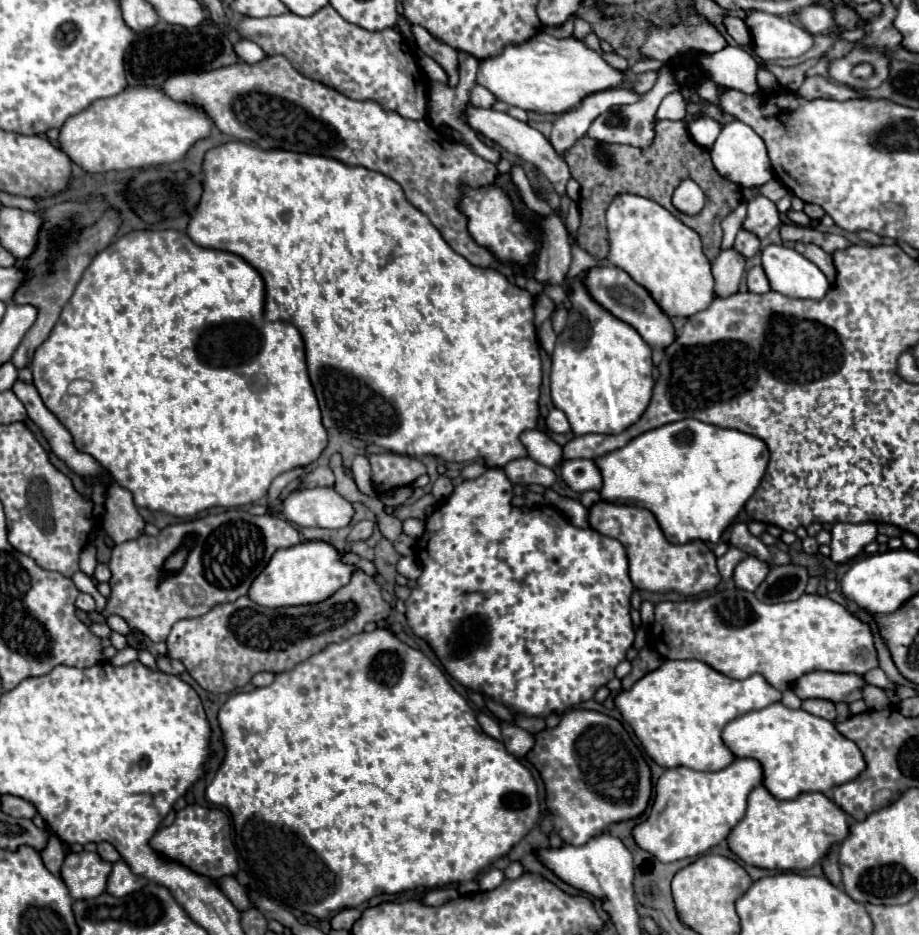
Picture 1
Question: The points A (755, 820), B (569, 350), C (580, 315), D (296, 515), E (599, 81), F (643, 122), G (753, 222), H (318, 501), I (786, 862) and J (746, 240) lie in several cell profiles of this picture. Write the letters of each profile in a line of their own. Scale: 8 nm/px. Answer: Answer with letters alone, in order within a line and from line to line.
A I
B C
D H
E
F
G
J

